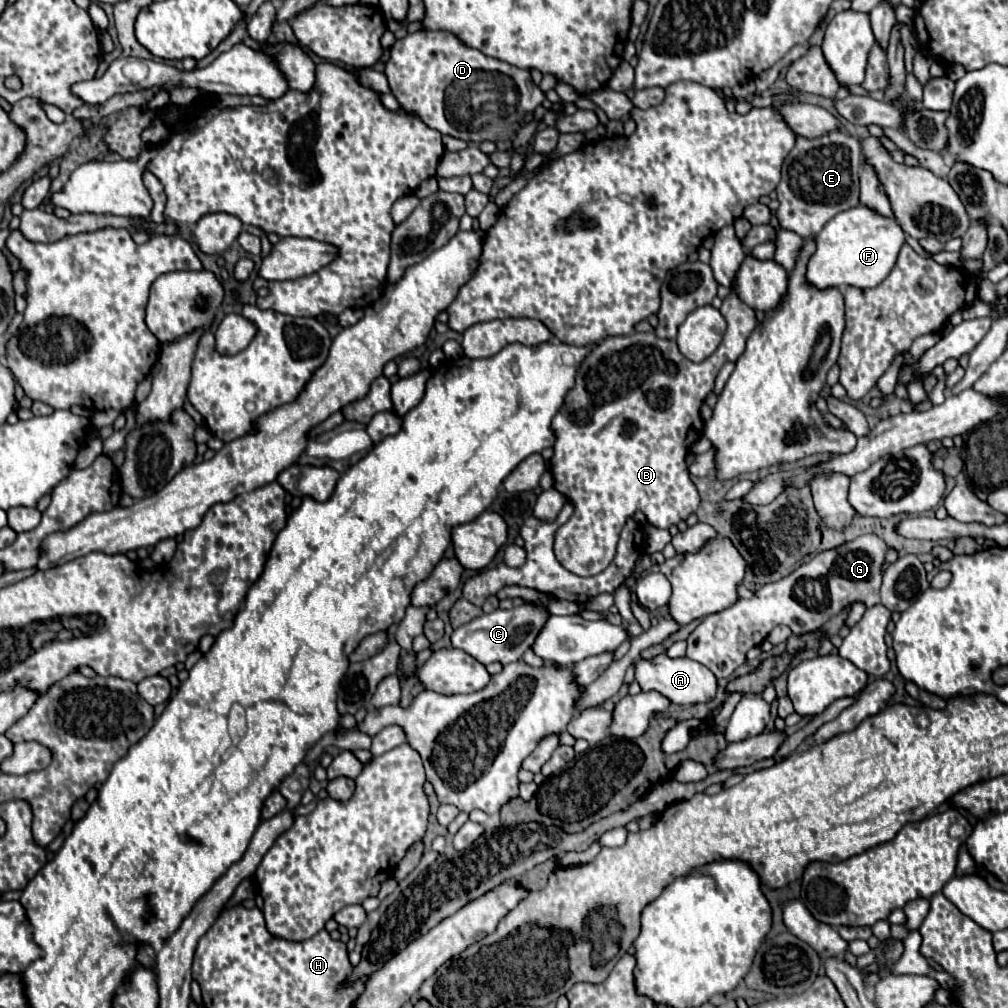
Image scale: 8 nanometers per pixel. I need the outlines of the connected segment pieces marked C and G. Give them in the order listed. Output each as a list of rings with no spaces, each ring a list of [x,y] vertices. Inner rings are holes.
[[[521,605],[521,607],[513,607],[509,611],[495,609],[493,613],[483,613],[481,617],[475,617],[473,621],[455,629],[451,635],[451,645],[455,649],[463,649],[465,653],[469,653],[473,659],[477,659],[483,665],[489,665],[493,661],[507,665],[507,663],[519,661],[523,657],[523,653],[533,645],[533,641],[535,641],[537,633],[541,631],[547,617],[549,615],[543,609],[539,609],[537,605]]]
[[[859,535],[837,549],[813,555],[809,563],[793,569],[785,579],[761,587],[751,599],[739,599],[733,607],[703,617],[687,639],[687,657],[705,665],[717,679],[723,679],[743,665],[745,653],[761,645],[777,625],[787,625],[793,633],[805,633],[815,631],[855,603],[865,603],[865,607],[877,605],[887,549],[881,537]]]

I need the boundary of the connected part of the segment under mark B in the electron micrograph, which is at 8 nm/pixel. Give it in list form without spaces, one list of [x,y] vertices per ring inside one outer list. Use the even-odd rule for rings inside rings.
[[[733,289],[731,295],[723,299],[719,311],[727,321],[725,337],[717,351],[699,365],[683,357],[675,341],[661,339],[653,331],[605,337],[595,343],[589,355],[585,355],[581,361],[575,375],[575,385],[569,389],[559,413],[551,423],[551,431],[555,435],[555,455],[551,459],[555,489],[575,503],[571,519],[559,527],[555,535],[555,555],[567,571],[581,577],[591,577],[605,571],[617,553],[619,533],[625,519],[637,509],[641,509],[649,523],[659,529],[669,529],[697,511],[701,499],[689,477],[685,457],[691,445],[703,437],[705,423],[701,419],[701,405],[713,391],[719,369],[729,361],[735,363],[735,359],[741,357],[745,343],[757,325],[753,309],[749,309]]]

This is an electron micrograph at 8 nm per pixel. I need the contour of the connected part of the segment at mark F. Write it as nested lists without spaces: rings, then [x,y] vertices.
[[[865,205],[837,213],[817,235],[817,251],[807,265],[807,281],[819,289],[827,287],[875,287],[893,269],[897,255],[905,243],[905,231],[895,217],[885,219]]]

